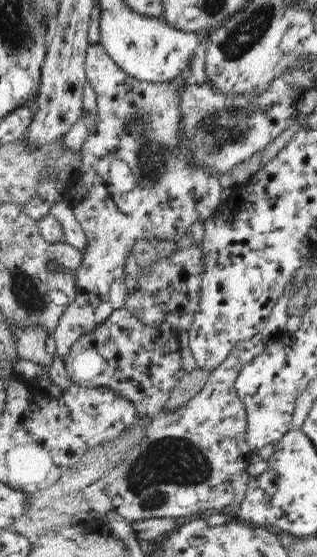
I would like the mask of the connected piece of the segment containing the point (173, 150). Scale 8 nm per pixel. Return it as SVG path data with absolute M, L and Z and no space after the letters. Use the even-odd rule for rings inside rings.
M90 44L86 57L85 57L85 74L87 77L87 83L94 87L94 93L96 94L97 105L96 113L93 114L93 124L88 128L88 137L86 143L79 151L81 157L81 166L76 170L75 174L67 181L65 187L65 194L63 197L74 212L78 223L81 225L87 244L82 250L82 261L80 265L75 269L76 275L76 297L75 302L64 311L60 322L52 337L55 339L56 356L60 360L65 361L73 346L79 341L82 335L88 332L92 332L96 327L104 324L111 314L121 308L125 307L126 297L128 295L128 289L126 289L126 257L130 257L132 253L132 246L136 241L149 241L149 243L156 244L156 241L172 241L174 243L180 241L189 230L193 230L195 225L201 224L211 216L211 213L217 211L218 205L222 202L220 197L220 182L218 181L219 175L210 172L208 166L202 164L192 164L192 140L188 140L184 136L184 130L182 130L182 108L180 108L180 95L183 90L189 85L188 79L192 77L192 62L188 62L175 77L176 81L168 81L168 83L154 83L154 82L142 82L133 77L129 77L126 72L122 71L116 62L104 51L104 48L98 44ZM130 143L138 143L140 149L130 149Z

